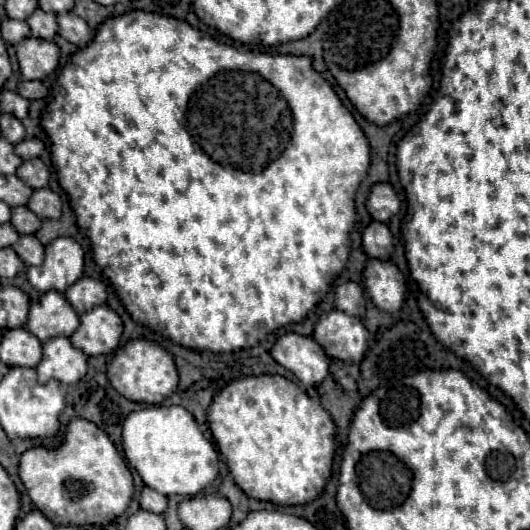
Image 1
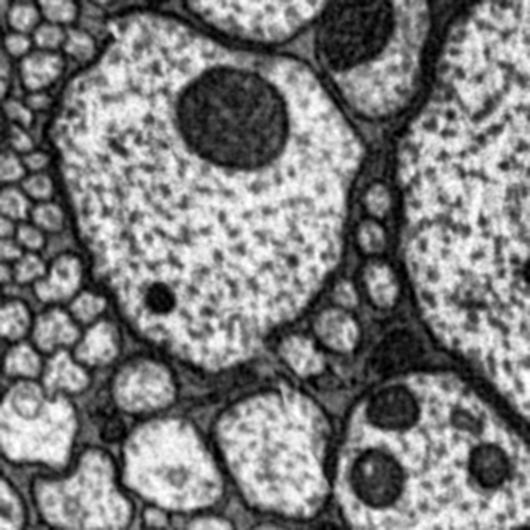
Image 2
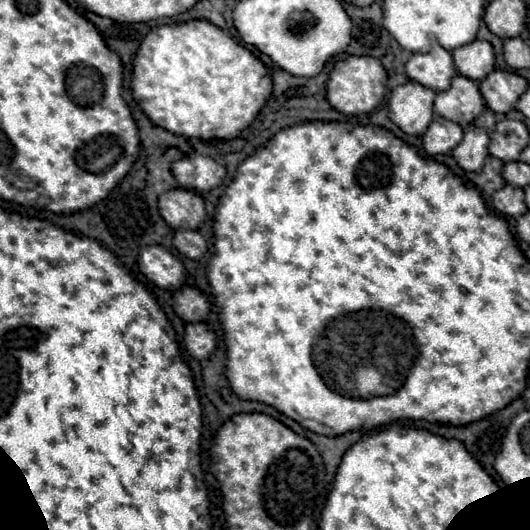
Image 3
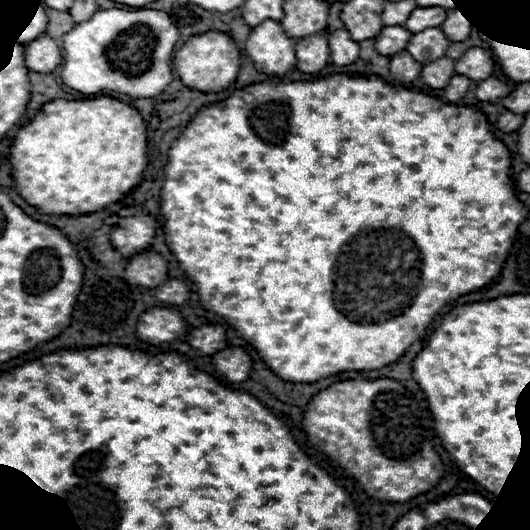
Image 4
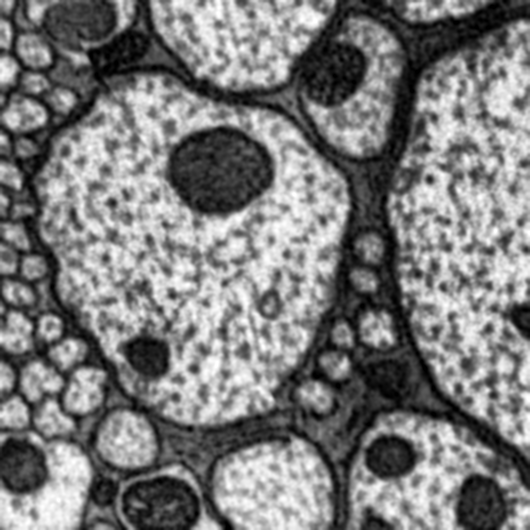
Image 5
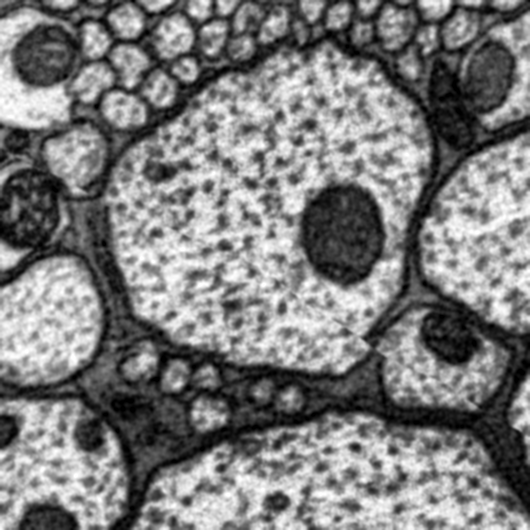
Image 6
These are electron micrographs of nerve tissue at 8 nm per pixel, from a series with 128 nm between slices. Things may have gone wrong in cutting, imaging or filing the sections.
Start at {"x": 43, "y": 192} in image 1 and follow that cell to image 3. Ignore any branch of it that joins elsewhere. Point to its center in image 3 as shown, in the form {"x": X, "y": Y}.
{"x": 509, "y": 199}

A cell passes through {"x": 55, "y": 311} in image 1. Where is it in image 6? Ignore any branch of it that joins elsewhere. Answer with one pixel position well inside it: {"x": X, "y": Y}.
{"x": 130, "y": 60}

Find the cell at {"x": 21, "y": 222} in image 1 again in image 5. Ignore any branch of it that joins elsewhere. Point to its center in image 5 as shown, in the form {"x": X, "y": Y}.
{"x": 21, "y": 294}

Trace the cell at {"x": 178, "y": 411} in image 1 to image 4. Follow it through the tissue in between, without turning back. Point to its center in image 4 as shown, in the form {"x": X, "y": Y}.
{"x": 128, "y": 52}

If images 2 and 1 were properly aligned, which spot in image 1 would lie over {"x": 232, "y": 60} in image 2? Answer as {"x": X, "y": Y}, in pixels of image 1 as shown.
{"x": 237, "y": 69}

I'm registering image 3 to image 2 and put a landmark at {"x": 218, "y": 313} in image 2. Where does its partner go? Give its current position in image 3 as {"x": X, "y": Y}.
{"x": 316, "y": 190}

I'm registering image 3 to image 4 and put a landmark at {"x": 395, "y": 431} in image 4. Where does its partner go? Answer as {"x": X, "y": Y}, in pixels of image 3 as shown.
{"x": 286, "y": 484}

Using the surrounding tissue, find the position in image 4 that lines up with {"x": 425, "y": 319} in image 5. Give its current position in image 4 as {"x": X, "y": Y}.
{"x": 136, "y": 369}

